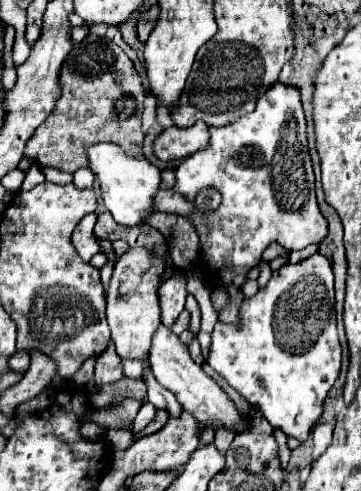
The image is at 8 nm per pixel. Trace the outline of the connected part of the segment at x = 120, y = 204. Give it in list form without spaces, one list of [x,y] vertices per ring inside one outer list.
[[[112,143],[92,145],[88,149],[88,159],[90,159],[92,173],[100,181],[104,205],[112,213],[114,221],[124,227],[136,227],[136,225],[146,223],[146,219],[152,213],[154,195],[160,191],[160,183],[162,183],[160,169],[144,157],[140,159],[128,157],[118,145],[112,145]]]

